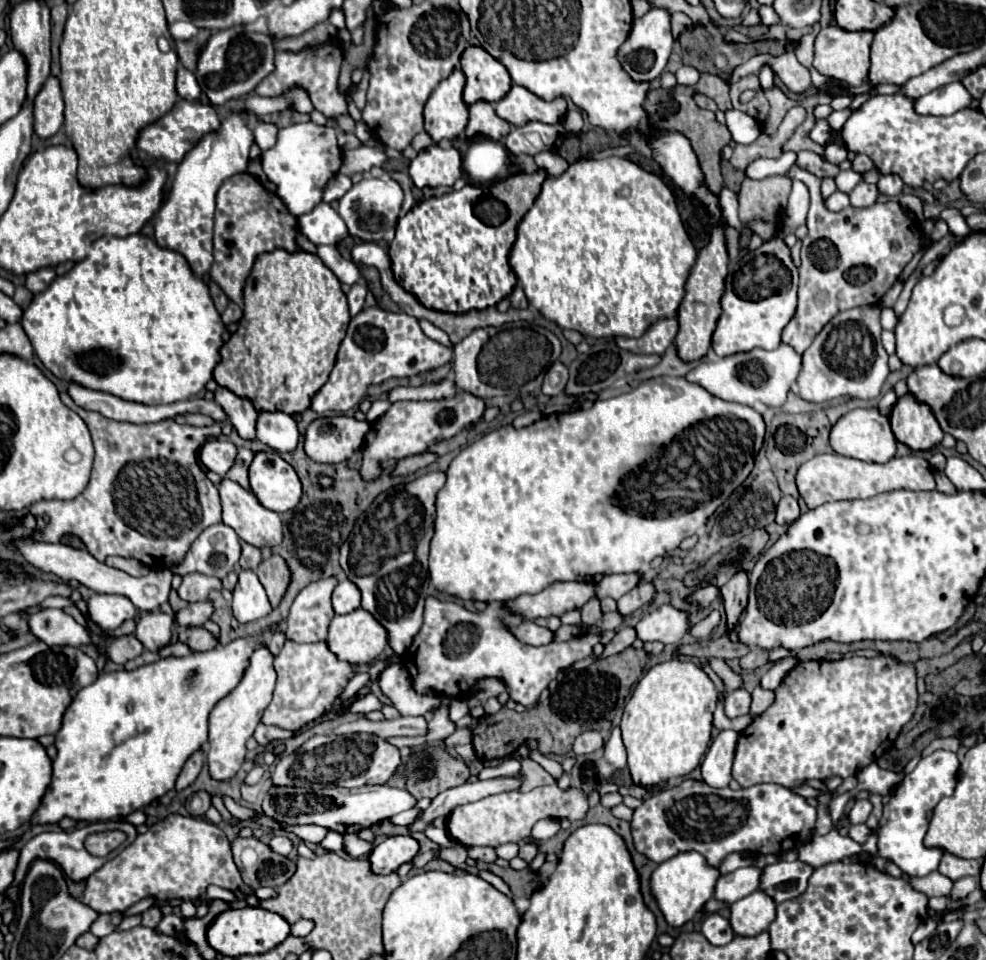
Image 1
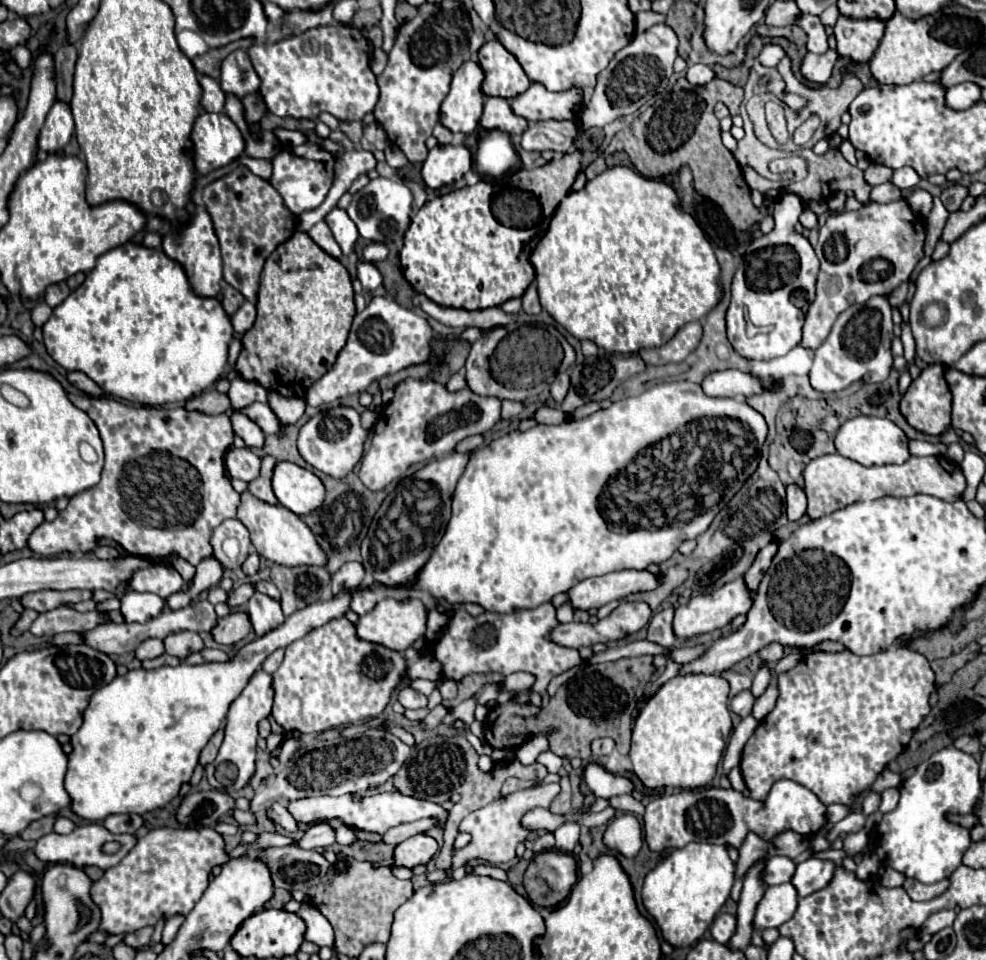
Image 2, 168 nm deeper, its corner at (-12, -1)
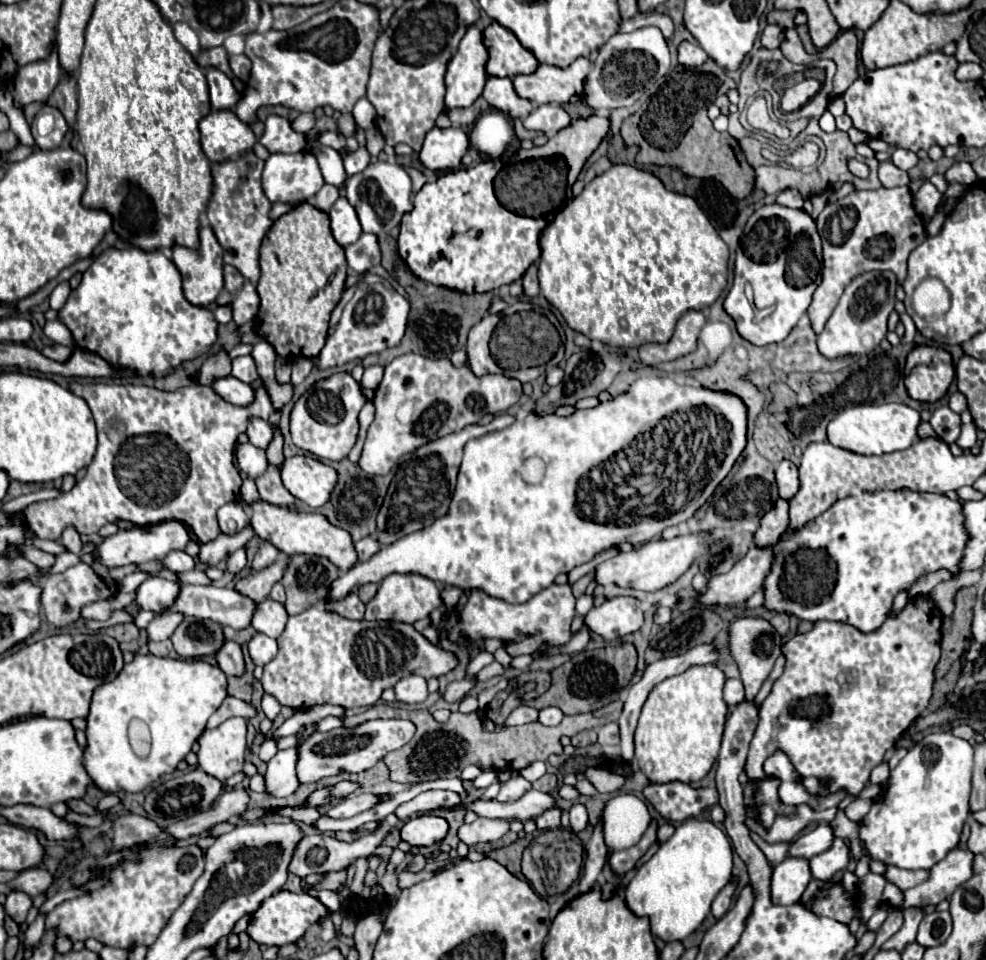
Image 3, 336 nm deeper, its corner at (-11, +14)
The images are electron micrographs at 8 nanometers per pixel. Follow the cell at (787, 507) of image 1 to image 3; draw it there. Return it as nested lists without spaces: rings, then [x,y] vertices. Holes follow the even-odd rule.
[[[784,460],[778,464],[776,468],[776,482],[778,482],[778,492],[780,492],[780,498],[784,500],[792,500],[798,490],[800,490],[800,478],[798,478],[798,468]]]

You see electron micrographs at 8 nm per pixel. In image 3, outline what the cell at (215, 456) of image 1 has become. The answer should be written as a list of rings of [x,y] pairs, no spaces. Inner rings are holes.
[[[250,442],[236,446],[236,460],[238,460],[240,470],[244,474],[248,474],[248,478],[252,478],[252,480],[256,476],[260,476],[260,472],[264,472],[264,468],[268,466],[266,452],[262,448],[256,448]]]

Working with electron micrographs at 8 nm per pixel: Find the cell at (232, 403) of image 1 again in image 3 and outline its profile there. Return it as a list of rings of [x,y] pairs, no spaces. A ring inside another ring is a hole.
[[[240,356],[236,360],[232,360],[232,376],[252,384],[254,380],[258,380],[258,372],[256,372],[256,364],[252,360],[252,356]]]

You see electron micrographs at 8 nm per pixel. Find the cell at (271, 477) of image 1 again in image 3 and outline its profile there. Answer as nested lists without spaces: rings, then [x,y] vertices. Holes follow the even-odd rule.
[[[310,456],[286,458],[280,474],[286,490],[312,508],[326,504],[336,484],[336,470]]]

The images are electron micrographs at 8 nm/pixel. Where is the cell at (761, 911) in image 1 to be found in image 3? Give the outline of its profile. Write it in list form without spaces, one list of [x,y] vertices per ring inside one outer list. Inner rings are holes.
[[[784,858],[780,864],[774,866],[772,880],[770,880],[770,898],[772,904],[788,906],[796,904],[812,880],[808,872],[808,860],[804,858]]]

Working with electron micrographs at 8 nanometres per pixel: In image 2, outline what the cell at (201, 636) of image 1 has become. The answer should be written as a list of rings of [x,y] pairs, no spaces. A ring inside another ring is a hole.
[[[231,611],[227,617],[221,617],[217,627],[211,631],[213,639],[221,645],[233,645],[245,639],[251,631],[249,615],[243,611]]]

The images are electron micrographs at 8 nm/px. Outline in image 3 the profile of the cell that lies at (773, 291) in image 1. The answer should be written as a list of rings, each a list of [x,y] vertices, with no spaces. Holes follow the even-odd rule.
[[[770,204],[762,206],[748,218],[736,254],[734,284],[724,300],[724,310],[736,322],[736,330],[744,340],[754,346],[768,346],[774,342],[782,342],[792,332],[800,316],[808,310],[812,294],[820,284],[820,254],[820,236],[816,232],[816,224],[804,210]],[[744,280],[750,282],[754,288],[756,308],[776,308],[768,318],[758,324],[754,324],[752,320],[752,310],[748,310]]]

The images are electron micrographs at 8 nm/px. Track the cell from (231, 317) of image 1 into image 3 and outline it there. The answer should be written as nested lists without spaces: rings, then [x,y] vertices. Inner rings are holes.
[[[246,282],[244,288],[236,294],[236,298],[232,302],[234,322],[240,326],[240,324],[246,324],[248,320],[252,320],[258,312],[258,304],[260,304],[260,300],[258,300],[256,288],[250,282]]]

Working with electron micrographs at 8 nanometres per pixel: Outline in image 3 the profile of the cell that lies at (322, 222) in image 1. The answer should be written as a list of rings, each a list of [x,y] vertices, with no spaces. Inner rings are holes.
[[[340,196],[336,200],[336,204],[332,206],[332,212],[328,216],[332,222],[334,238],[340,246],[348,246],[360,238],[362,228],[360,228],[360,222],[356,220],[356,210],[344,196]]]

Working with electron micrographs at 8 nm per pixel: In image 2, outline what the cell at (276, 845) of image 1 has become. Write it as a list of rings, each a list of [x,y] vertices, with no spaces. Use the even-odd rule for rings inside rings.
[[[315,823],[305,831],[305,837],[299,839],[299,845],[303,849],[319,849],[319,847],[329,847],[335,843],[335,829],[327,823]]]

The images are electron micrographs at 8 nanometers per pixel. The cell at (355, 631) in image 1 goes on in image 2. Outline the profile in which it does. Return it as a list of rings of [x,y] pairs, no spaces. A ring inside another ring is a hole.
[[[385,597],[379,601],[369,613],[361,615],[357,621],[357,635],[365,641],[385,645],[395,651],[405,651],[411,647],[419,637],[425,635],[425,623],[427,623],[427,609],[421,603],[421,599],[395,599],[395,597]]]

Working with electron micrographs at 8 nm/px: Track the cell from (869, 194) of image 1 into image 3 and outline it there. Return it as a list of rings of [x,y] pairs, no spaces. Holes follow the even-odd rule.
[[[882,162],[878,168],[878,178],[884,188],[894,188],[894,186],[908,186],[910,178],[904,170],[896,168],[892,162]]]

